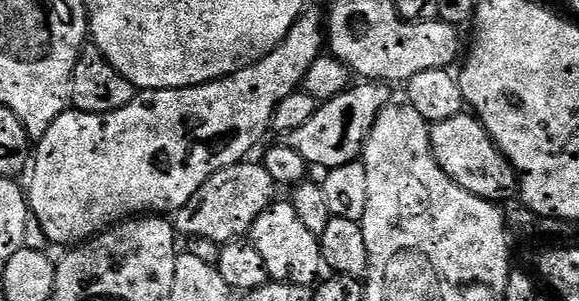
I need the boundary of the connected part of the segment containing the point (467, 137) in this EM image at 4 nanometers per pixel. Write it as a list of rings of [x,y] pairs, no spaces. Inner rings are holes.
[[[474,113],[449,117],[449,121],[431,124],[431,152],[443,172],[461,189],[496,205],[516,198],[519,190],[519,172],[503,157],[499,146],[489,137],[485,125]]]

